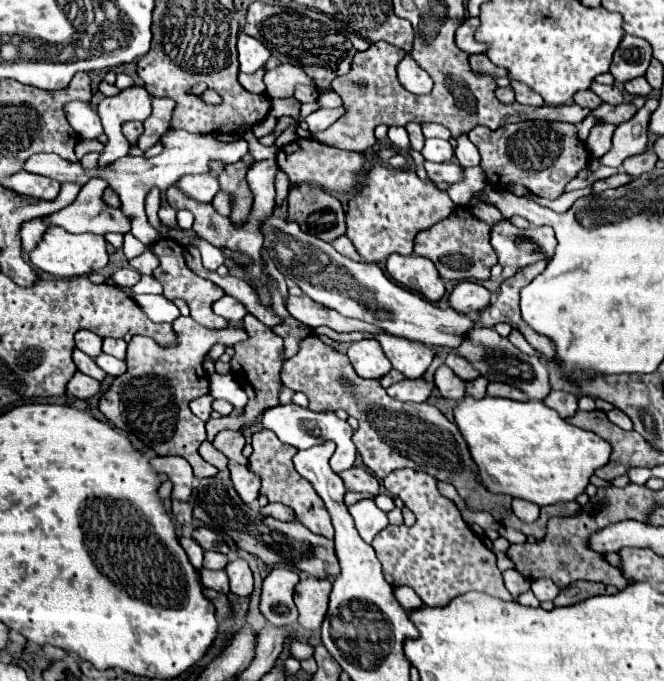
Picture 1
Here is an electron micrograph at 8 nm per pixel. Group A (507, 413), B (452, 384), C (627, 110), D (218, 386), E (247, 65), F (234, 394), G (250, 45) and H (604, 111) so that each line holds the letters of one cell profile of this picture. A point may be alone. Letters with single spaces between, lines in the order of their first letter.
A
B
C H
D F
E G

